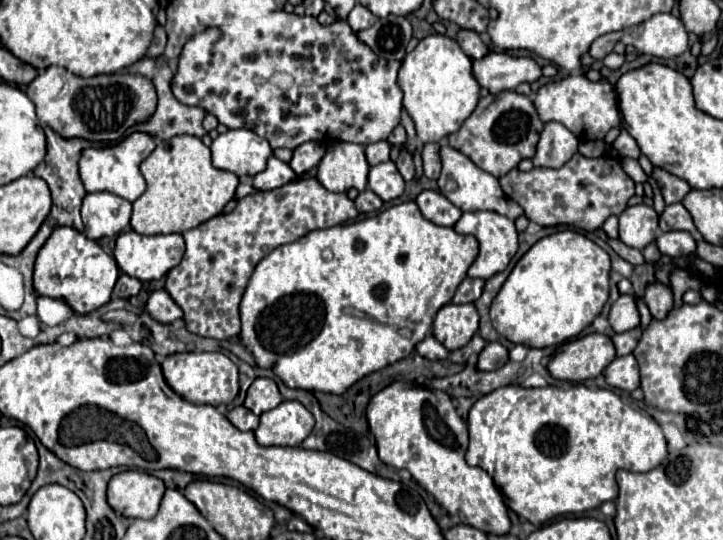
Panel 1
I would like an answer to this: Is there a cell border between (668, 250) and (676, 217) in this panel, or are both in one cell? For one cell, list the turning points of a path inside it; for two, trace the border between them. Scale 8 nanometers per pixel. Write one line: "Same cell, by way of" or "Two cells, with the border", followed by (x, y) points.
Two cells, with the border (660, 233), (670, 232), (673, 230), (685, 231), (689, 232), (689, 234), (692, 234), (692, 237), (694, 237), (694, 239), (697, 240)

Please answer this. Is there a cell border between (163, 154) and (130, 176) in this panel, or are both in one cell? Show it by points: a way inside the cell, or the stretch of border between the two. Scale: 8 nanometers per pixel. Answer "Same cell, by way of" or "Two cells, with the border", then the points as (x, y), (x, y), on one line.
Two cells, with the border (132, 203), (139, 196), (142, 196), (146, 190), (146, 180), (141, 174), (140, 165), (155, 150), (158, 141)

